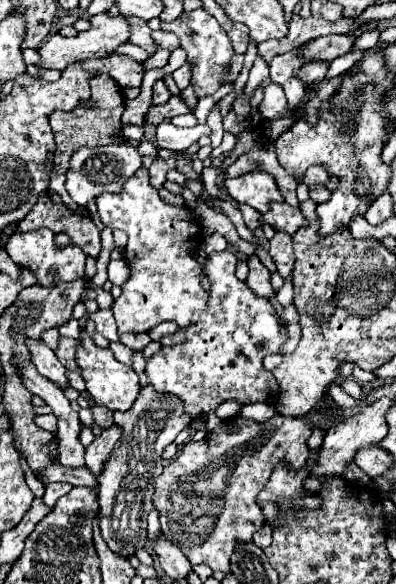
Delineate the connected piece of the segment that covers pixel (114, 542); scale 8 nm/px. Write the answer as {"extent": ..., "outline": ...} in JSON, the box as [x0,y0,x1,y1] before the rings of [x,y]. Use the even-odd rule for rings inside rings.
{"extent":[100,385,190,557],"outline":[[[152,385],[140,389],[136,403],[128,411],[116,411],[116,423],[122,427],[122,437],[116,443],[110,459],[104,463],[104,471],[100,473],[100,529],[102,537],[112,547],[112,551],[124,553],[124,557],[132,555],[136,549],[146,545],[148,533],[148,513],[154,509],[154,479],[162,471],[162,451],[170,445],[176,435],[190,425],[188,415],[184,415],[183,403],[176,395],[158,393]]]}

